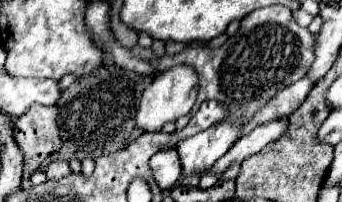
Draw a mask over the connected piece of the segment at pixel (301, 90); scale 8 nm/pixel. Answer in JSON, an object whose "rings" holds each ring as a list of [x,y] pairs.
{"rings":[[[307,76],[301,78],[299,82],[293,82],[291,86],[279,90],[275,94],[275,98],[271,98],[253,118],[249,118],[243,126],[241,126],[241,132],[239,136],[245,136],[249,134],[255,126],[263,124],[263,122],[269,122],[269,120],[275,120],[275,118],[285,118],[285,116],[291,116],[307,98],[307,94],[311,92],[315,84],[313,82],[307,82]]]}

